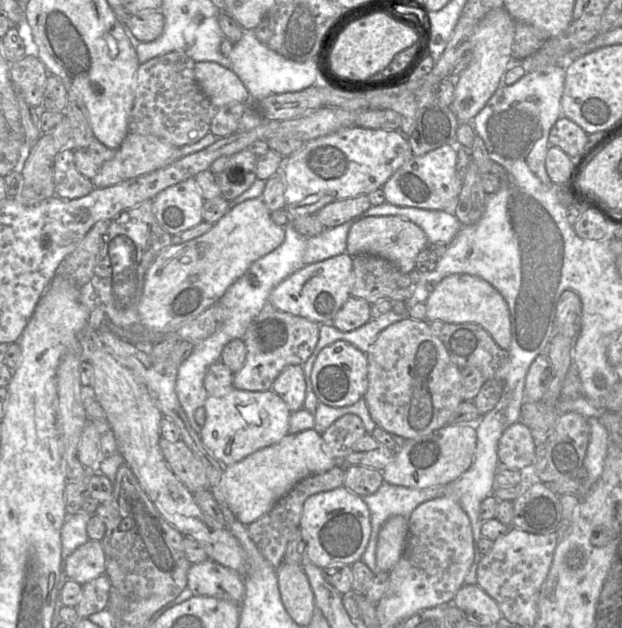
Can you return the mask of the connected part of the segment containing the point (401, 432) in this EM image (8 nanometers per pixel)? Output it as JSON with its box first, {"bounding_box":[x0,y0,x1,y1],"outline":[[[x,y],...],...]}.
{"bounding_box":[363,318,464,439],"outline":[[[411,318],[386,327],[366,352],[368,388],[363,397],[376,425],[390,435],[413,439],[430,434],[450,423],[456,408],[464,401],[461,369],[450,359],[442,343],[431,331],[426,320]]]}

